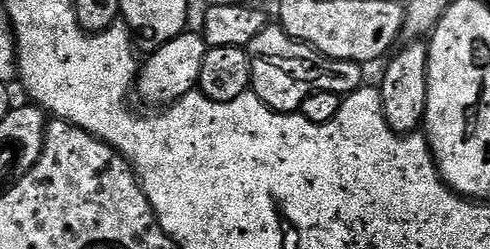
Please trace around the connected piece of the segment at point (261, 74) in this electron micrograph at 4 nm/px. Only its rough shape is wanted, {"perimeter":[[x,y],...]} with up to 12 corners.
{"perimeter":[[267,25],[247,48],[251,91],[297,113],[311,93],[347,96],[362,64],[328,59]]}

